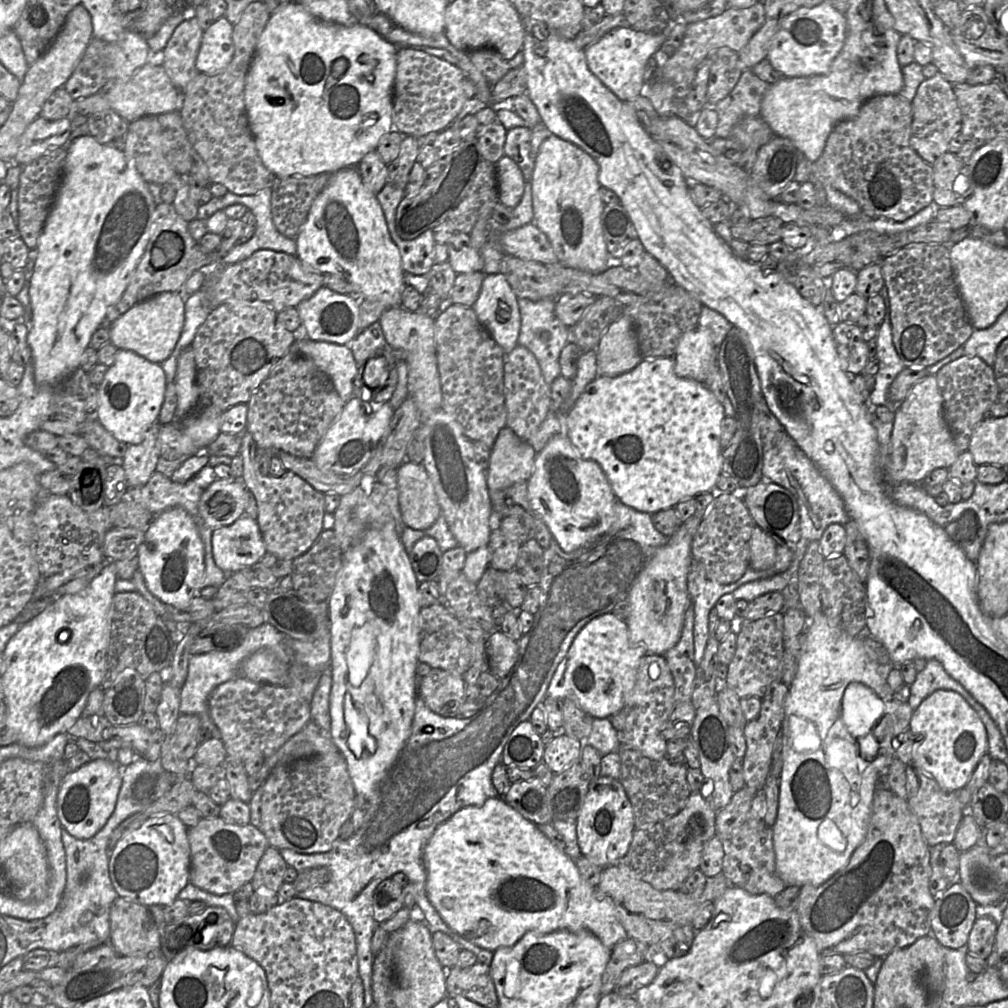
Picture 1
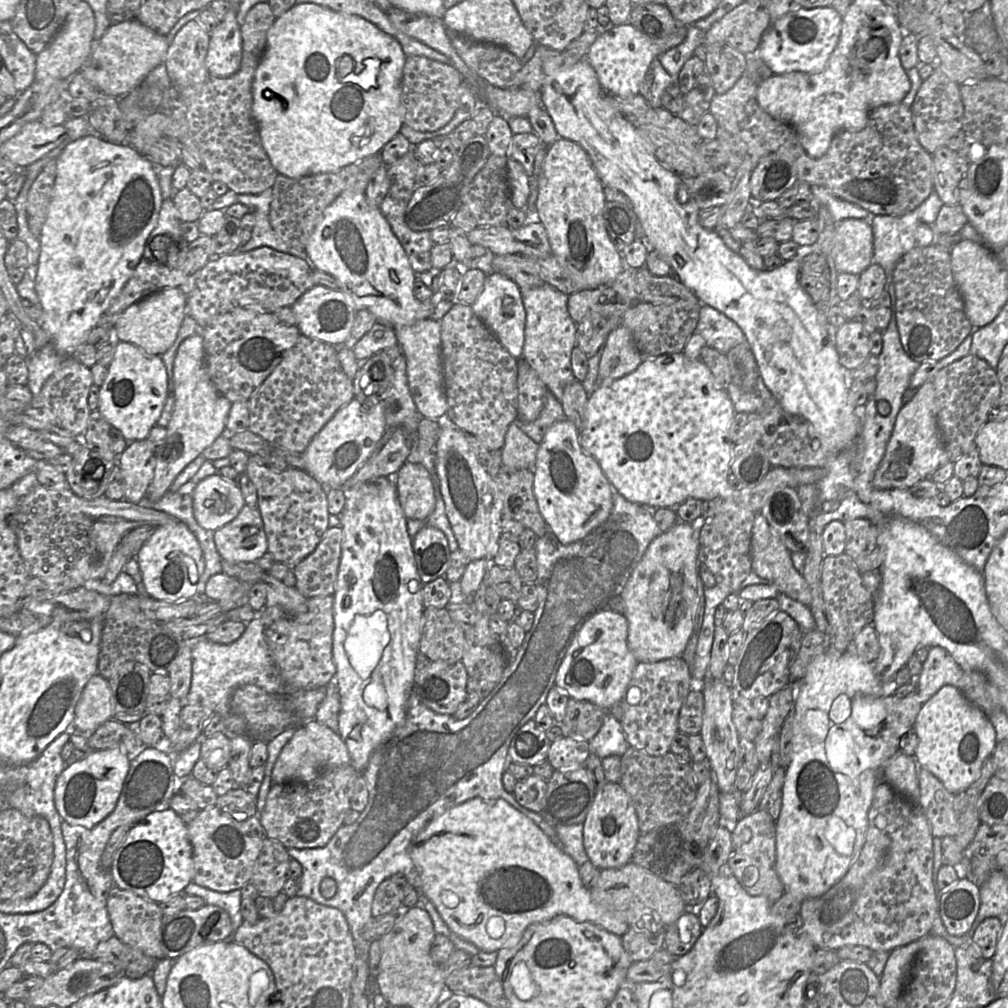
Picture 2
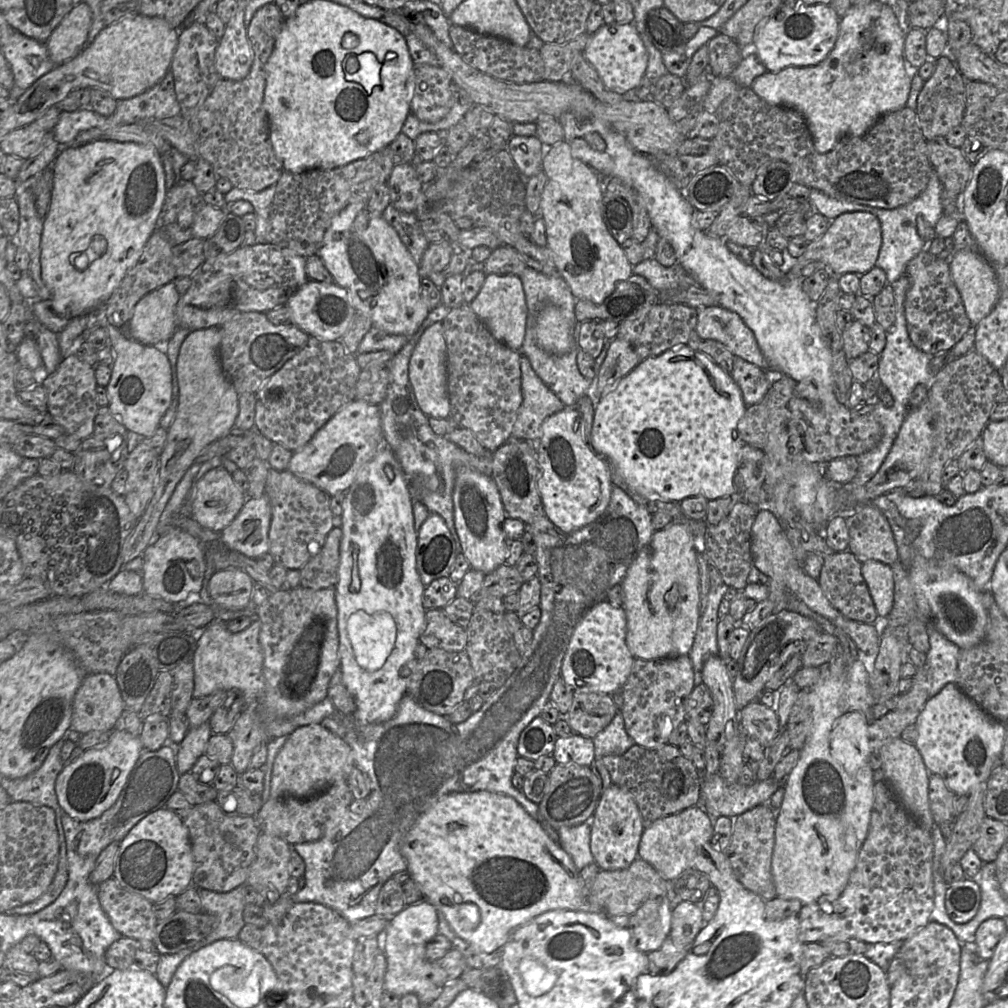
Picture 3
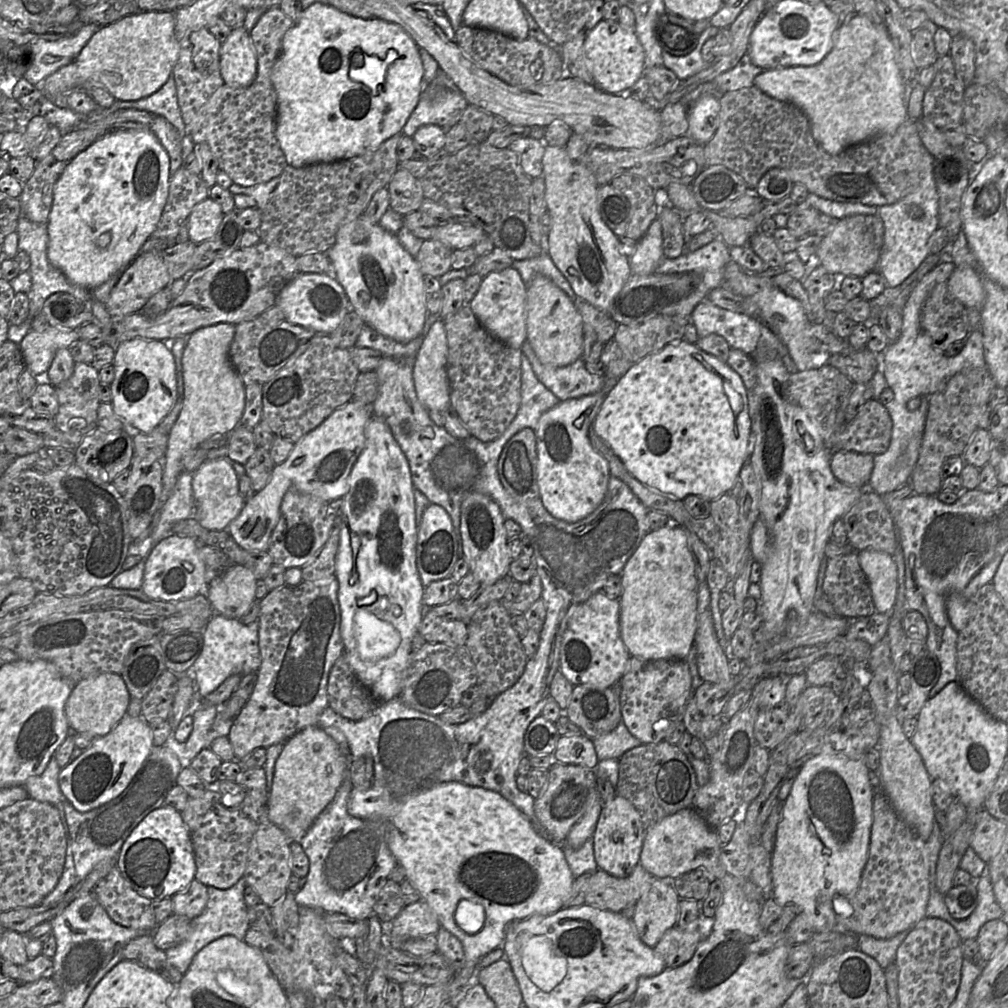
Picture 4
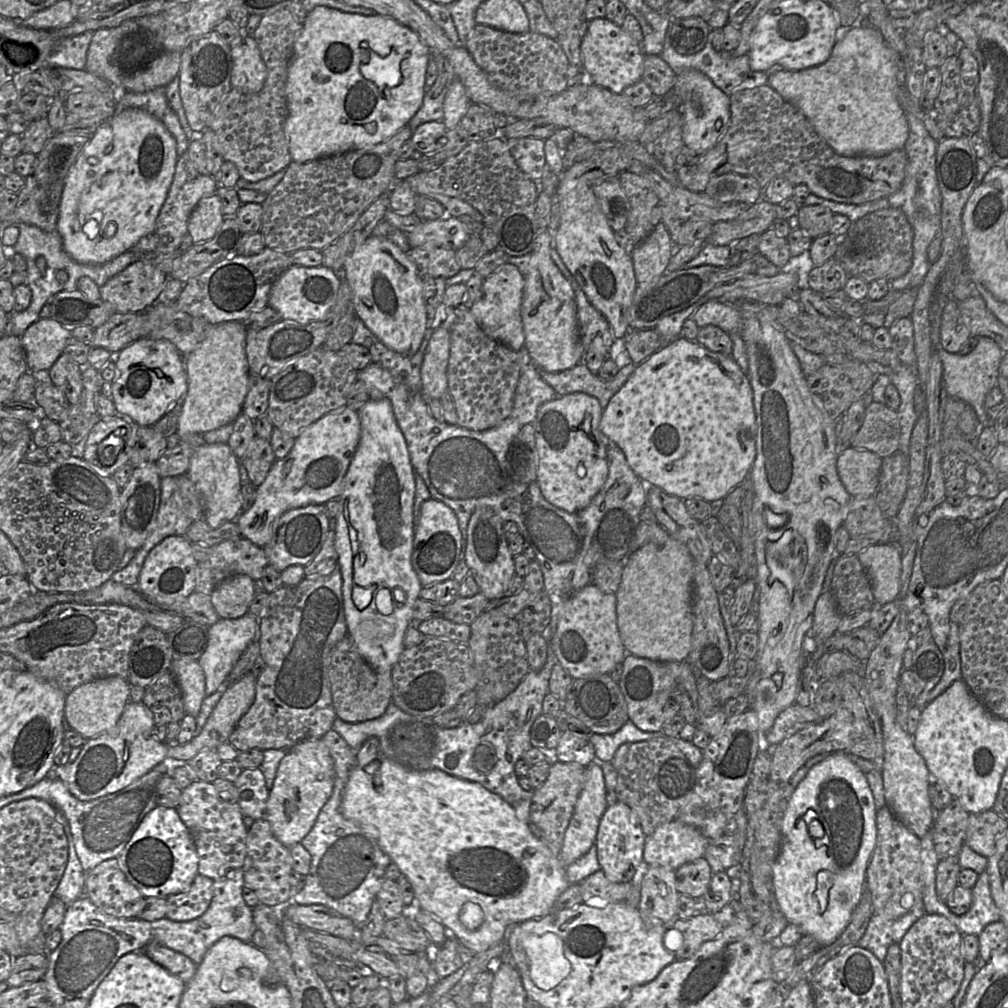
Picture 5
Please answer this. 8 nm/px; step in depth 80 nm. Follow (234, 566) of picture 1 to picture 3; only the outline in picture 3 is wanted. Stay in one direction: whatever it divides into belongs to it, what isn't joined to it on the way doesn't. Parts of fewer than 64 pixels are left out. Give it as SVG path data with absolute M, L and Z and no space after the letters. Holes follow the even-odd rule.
M268 497L247 498L238 515L220 532L221 539L229 550L256 558L269 551L270 523Z

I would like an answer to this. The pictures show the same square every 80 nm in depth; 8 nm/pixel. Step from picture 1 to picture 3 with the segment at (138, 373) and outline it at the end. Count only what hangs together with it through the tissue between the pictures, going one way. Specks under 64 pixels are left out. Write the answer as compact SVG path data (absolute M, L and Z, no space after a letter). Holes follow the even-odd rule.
M105 312L99 314L97 321L108 332L110 344L114 349L112 375L106 386L108 407L128 431L145 438L152 437L172 401L172 371L169 358L155 346L144 345L131 339L121 328L110 324L104 314Z

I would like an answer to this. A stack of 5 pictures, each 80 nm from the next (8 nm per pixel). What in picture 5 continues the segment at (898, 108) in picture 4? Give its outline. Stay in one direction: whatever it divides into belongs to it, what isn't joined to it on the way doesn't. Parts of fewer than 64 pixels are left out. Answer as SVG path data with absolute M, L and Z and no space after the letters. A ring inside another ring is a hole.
M853 25L844 35L844 37L835 43L831 55L825 63L816 67L799 71L775 71L770 74L767 84L772 87L783 99L790 102L797 109L799 109L810 122L817 134L839 155L850 157L879 157L886 155L894 150L903 149L908 139L907 118L898 101L898 86L905 85L904 70L902 69L902 59L886 43L882 35L870 25Z

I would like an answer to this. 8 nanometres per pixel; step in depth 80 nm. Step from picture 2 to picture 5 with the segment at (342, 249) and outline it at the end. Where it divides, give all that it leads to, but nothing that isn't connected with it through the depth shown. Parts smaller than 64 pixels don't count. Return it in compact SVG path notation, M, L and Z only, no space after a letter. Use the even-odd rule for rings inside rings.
M371 235L347 257L342 278L352 290L355 315L381 342L402 355L419 350L428 327L423 279L404 251L384 237Z

